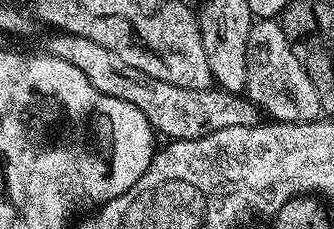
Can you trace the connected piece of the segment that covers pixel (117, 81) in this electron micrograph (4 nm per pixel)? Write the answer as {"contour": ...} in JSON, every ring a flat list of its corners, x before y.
{"contour":[[51,33,47,39,46,54,61,57,61,61,69,61,89,77,89,85,109,97,121,97,121,101,129,101,129,105,137,105,141,113,151,122,160,136,168,135,168,140,196,139,209,137,209,133,217,133,217,129,229,129,233,125,256,126,260,122,261,112,250,99,239,93,210,89,178,88,177,85,166,84,165,81,154,80,138,69,124,62,115,53,109,53,101,45,88,41,85,37,77,37,73,33]]}

